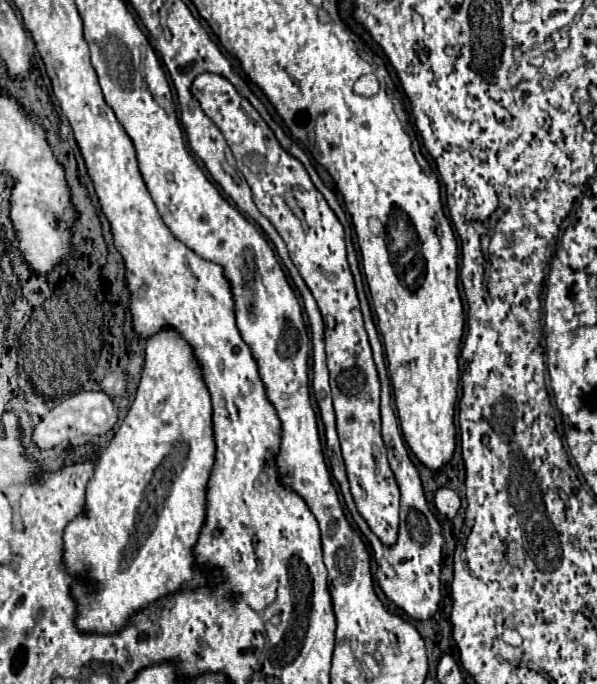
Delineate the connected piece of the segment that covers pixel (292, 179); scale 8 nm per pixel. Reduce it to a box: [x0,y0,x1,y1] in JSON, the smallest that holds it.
[192,73,400,545]

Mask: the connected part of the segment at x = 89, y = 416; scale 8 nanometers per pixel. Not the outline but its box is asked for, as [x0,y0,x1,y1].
[32,391,116,451]

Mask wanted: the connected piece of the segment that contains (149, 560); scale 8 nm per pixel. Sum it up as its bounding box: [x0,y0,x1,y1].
[62,331,223,635]

